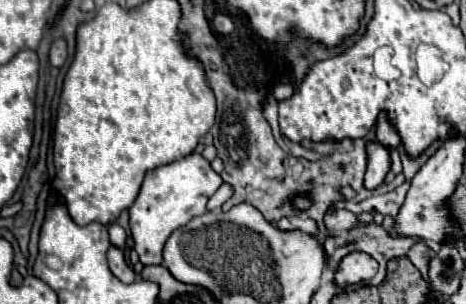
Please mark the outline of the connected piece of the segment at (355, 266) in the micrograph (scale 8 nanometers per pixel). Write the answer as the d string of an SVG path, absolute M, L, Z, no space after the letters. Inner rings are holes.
M364 251L348 253L336 267L328 267L332 271L332 283L336 287L348 287L348 285L360 285L368 283L376 271L378 263L374 257L370 257Z

